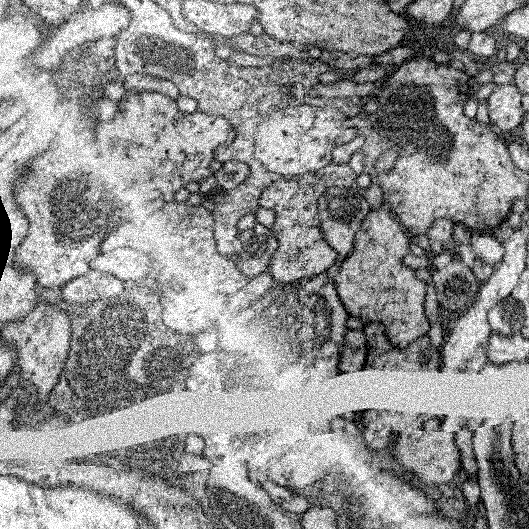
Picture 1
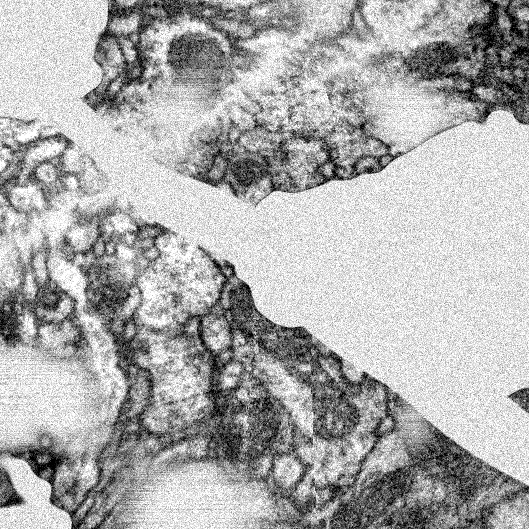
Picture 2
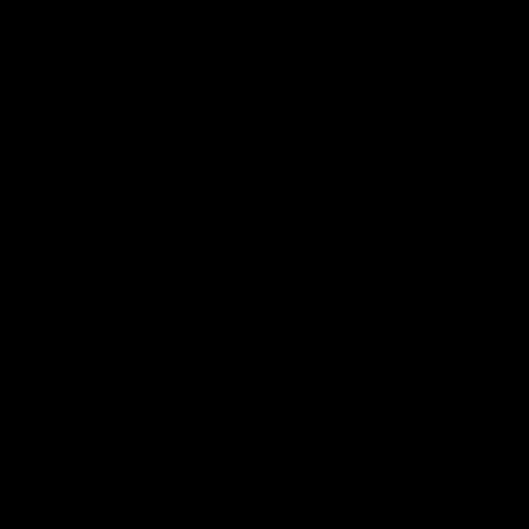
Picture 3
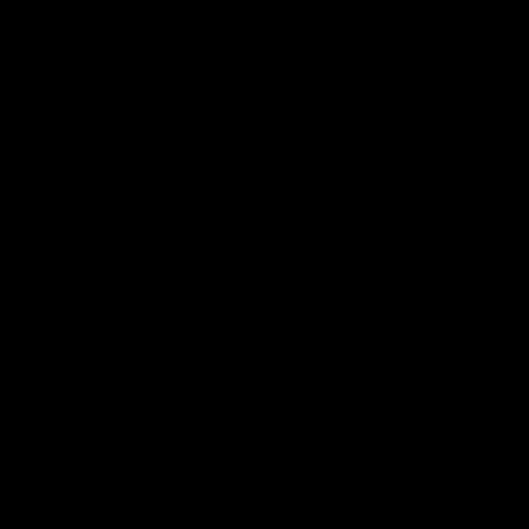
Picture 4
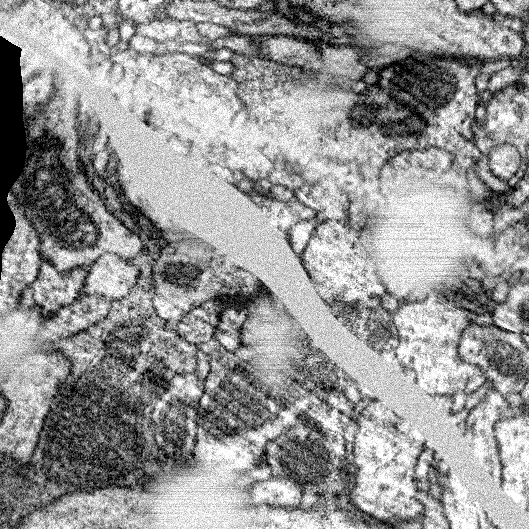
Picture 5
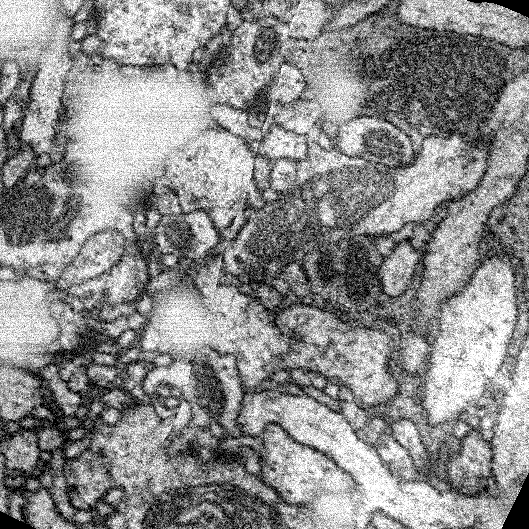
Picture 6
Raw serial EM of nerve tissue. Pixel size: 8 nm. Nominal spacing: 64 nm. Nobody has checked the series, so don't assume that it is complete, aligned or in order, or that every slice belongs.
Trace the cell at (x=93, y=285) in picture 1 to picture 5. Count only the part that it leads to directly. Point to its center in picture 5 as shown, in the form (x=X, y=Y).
(x=89, y=310)

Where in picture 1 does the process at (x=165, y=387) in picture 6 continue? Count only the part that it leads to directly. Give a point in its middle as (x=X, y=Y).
(x=508, y=318)

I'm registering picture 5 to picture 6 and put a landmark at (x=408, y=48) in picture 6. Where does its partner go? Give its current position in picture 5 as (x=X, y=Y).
(x=79, y=390)

